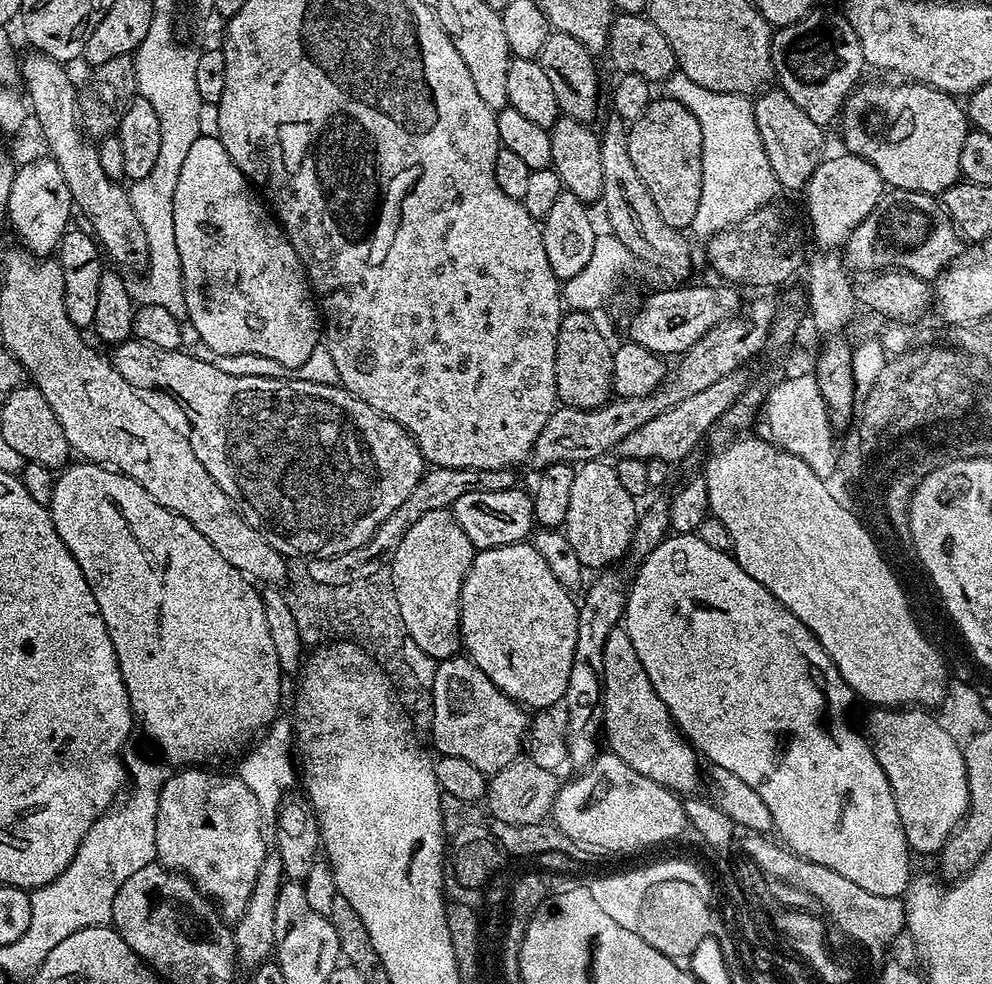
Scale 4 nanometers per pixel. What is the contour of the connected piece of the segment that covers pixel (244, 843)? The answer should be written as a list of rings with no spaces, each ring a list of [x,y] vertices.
[[[200,766],[176,770],[176,773],[172,777],[169,775],[160,787],[154,825],[156,860],[173,872],[184,873],[205,896],[215,901],[225,913],[228,911],[232,918],[236,918],[248,904],[250,894],[254,890],[254,882],[258,878],[258,870],[264,861],[266,829],[260,821],[258,798],[250,794],[246,782],[242,782],[239,775],[227,776],[224,772],[204,771],[208,770]]]

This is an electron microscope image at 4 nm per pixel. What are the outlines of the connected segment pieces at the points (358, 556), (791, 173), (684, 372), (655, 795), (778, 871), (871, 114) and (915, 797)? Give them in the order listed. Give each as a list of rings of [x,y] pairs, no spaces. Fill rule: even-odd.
[[[429,467],[425,471],[424,477],[414,486],[414,494],[378,526],[378,530],[372,535],[372,540],[366,542],[358,550],[350,550],[341,556],[335,556],[329,560],[307,561],[309,574],[314,581],[325,586],[350,586],[350,582],[358,582],[358,578],[370,578],[370,574],[378,574],[378,570],[388,568],[392,563],[392,556],[402,543],[402,538],[406,537],[406,532],[410,530],[414,523],[418,522],[424,514],[431,511],[451,509],[462,494],[471,492],[489,492],[490,490],[506,490],[517,483],[517,473],[512,470],[470,470],[469,468],[433,468]]]
[[[779,88],[769,90],[759,93],[753,101],[755,125],[758,127],[763,150],[770,161],[777,185],[781,189],[801,191],[805,189],[809,178],[824,158],[825,129],[811,121],[784,91]]]
[[[760,294],[757,296],[760,296],[757,300],[752,300],[749,304],[747,301],[737,315],[726,318],[726,322],[718,322],[718,326],[706,330],[706,334],[702,334],[702,338],[698,338],[698,342],[694,342],[694,346],[690,350],[686,350],[675,361],[675,364],[677,363],[676,369],[673,372],[671,369],[665,375],[660,387],[650,394],[646,394],[642,398],[613,398],[607,404],[603,404],[601,408],[595,408],[594,410],[557,407],[551,418],[546,422],[546,426],[542,428],[542,434],[538,436],[538,442],[532,447],[530,464],[533,464],[536,470],[542,470],[551,464],[579,466],[586,460],[598,460],[607,457],[607,452],[611,453],[618,447],[622,438],[626,438],[626,434],[634,434],[634,430],[638,430],[640,426],[646,426],[646,422],[650,422],[652,418],[658,418],[658,414],[676,408],[686,398],[706,390],[706,386],[714,386],[714,382],[718,382],[720,378],[725,378],[726,374],[730,374],[731,371],[745,367],[749,363],[747,360],[752,360],[759,352],[763,353],[765,351],[767,334],[778,311],[777,302],[775,304],[768,297],[771,295]]]
[[[609,750],[601,751],[569,784],[559,785],[550,816],[566,838],[574,838],[574,842],[583,844],[585,849],[597,848],[600,852],[640,852],[663,840],[674,839],[689,827],[684,800],[677,793],[666,786],[658,786],[658,782],[650,782],[650,778],[632,770]]]
[[[764,834],[745,835],[743,855],[756,864],[766,875],[775,877],[777,881],[785,880],[788,884],[797,884],[801,893],[811,899],[821,901],[831,909],[836,917],[841,933],[852,940],[857,940],[864,948],[869,948],[874,955],[880,956],[906,928],[906,904],[903,899],[882,894],[870,894],[862,890],[862,886],[850,882],[850,878],[842,878],[830,866],[818,866],[818,862],[803,860],[801,856],[781,846],[775,839]],[[780,847],[780,848],[779,848]]]
[[[864,82],[853,88],[838,117],[840,136],[844,139],[843,151],[870,162],[889,189],[914,190],[939,197],[961,179],[960,159],[962,142],[966,135],[965,109],[957,97],[950,95],[949,92],[932,88],[928,84],[896,83],[900,84],[891,88],[888,84]]]
[[[876,706],[868,716],[867,739],[876,755],[878,766],[882,766],[882,774],[890,782],[890,790],[894,794],[894,802],[898,806],[898,818],[902,822],[902,830],[906,834],[906,842],[913,853],[939,853],[940,847],[950,838],[950,834],[960,825],[968,813],[968,783],[966,782],[966,764],[964,749],[939,724],[931,711],[920,706],[901,706],[885,708]]]

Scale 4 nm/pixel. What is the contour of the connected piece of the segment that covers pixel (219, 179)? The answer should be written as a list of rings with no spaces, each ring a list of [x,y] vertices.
[[[201,134],[190,146],[186,159],[182,162],[182,171],[178,174],[178,186],[174,190],[174,242],[178,242],[178,258],[182,262],[182,278],[186,294],[186,319],[192,323],[197,332],[199,343],[206,345],[223,356],[234,354],[262,354],[262,358],[274,358],[274,362],[282,362],[289,370],[295,370],[314,354],[314,350],[322,340],[322,317],[314,299],[314,293],[308,283],[308,273],[304,264],[298,258],[294,246],[290,246],[288,236],[267,203],[258,195],[257,189],[248,183],[247,178],[234,166],[230,154],[226,154],[226,146],[222,146],[219,136]]]

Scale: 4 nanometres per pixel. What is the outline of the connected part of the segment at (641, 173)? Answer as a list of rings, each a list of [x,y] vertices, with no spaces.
[[[653,98],[650,106],[646,106],[646,114],[642,118],[631,121],[628,128],[628,153],[634,161],[634,170],[638,170],[638,178],[646,182],[646,190],[650,190],[650,198],[654,198],[654,206],[658,206],[658,214],[662,214],[666,226],[681,230],[691,229],[694,214],[698,214],[698,198],[702,198],[702,170],[700,169],[700,143],[702,134],[696,119],[682,106],[682,102],[674,102],[667,98]]]

